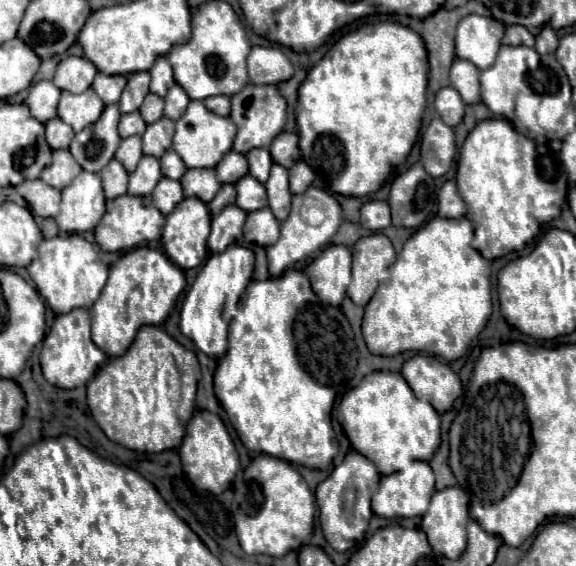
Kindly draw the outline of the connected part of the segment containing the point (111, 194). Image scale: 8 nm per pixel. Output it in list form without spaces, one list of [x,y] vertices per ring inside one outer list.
[[[111,160],[109,168],[105,168],[105,172],[99,172],[101,180],[103,180],[103,190],[105,190],[105,198],[117,198],[123,196],[127,192],[127,172],[123,168],[123,164],[119,160]]]

